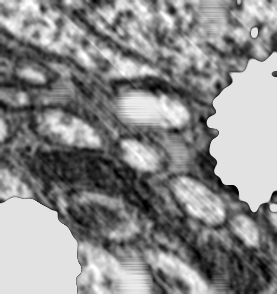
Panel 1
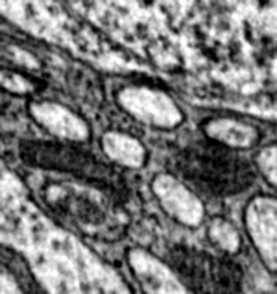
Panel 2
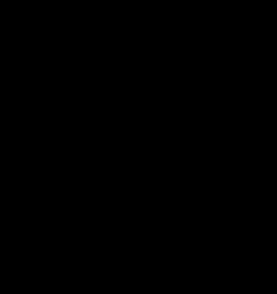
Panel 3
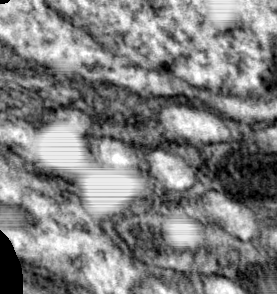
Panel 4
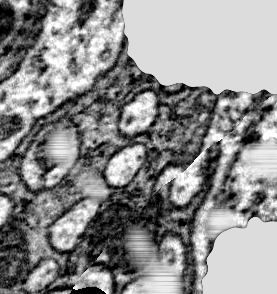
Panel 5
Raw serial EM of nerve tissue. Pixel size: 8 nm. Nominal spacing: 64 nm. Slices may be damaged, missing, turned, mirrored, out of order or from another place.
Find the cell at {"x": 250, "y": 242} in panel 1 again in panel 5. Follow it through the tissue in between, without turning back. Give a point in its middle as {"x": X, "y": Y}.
{"x": 44, "y": 273}

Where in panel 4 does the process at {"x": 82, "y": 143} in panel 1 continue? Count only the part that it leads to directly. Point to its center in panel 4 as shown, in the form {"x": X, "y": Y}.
{"x": 111, "y": 155}

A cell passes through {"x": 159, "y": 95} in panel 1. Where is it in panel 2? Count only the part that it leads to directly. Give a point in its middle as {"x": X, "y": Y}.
{"x": 155, "y": 107}

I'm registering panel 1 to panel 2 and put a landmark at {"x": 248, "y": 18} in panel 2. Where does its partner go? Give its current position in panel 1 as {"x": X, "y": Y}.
{"x": 257, "y": 13}

